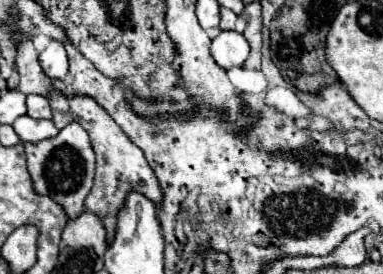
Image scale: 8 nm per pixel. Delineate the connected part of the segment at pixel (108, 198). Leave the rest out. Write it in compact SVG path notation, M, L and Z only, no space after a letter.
M51 91L49 101L53 109L53 123L57 129L63 129L69 123L79 123L89 135L91 147L97 157L97 167L95 167L95 183L85 201L85 209L89 213L95 213L103 221L105 231L107 231L107 247L109 247L115 239L117 213L123 209L127 193L137 191L145 195L155 205L155 211L159 211L163 203L163 191L159 187L159 181L153 169L149 167L143 151L135 143L129 141L129 137L121 131L121 127L107 115L105 109L99 109L99 105L91 101L91 97L65 97L59 91Z

